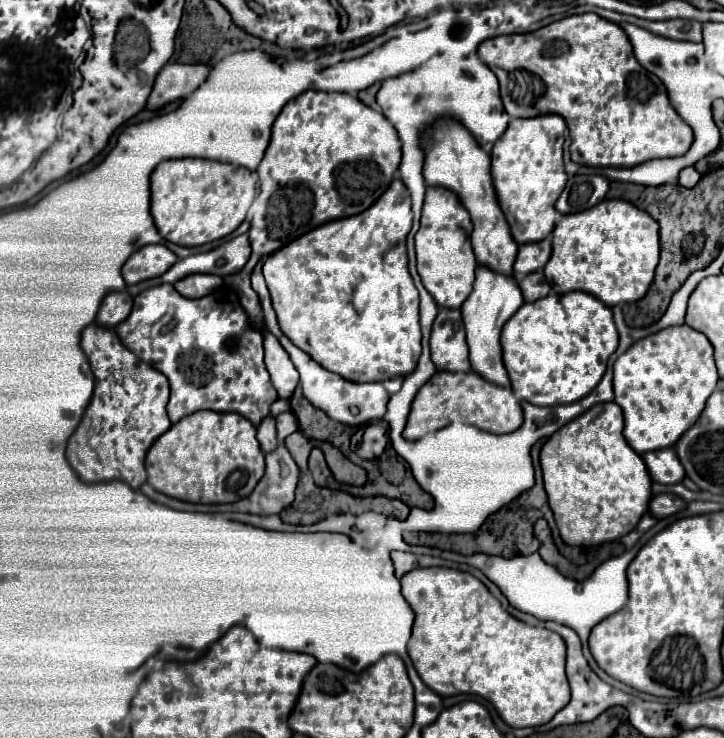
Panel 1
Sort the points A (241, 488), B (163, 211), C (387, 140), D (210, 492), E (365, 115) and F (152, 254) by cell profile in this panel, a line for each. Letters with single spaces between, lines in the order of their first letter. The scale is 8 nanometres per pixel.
A D
B
C E
F

